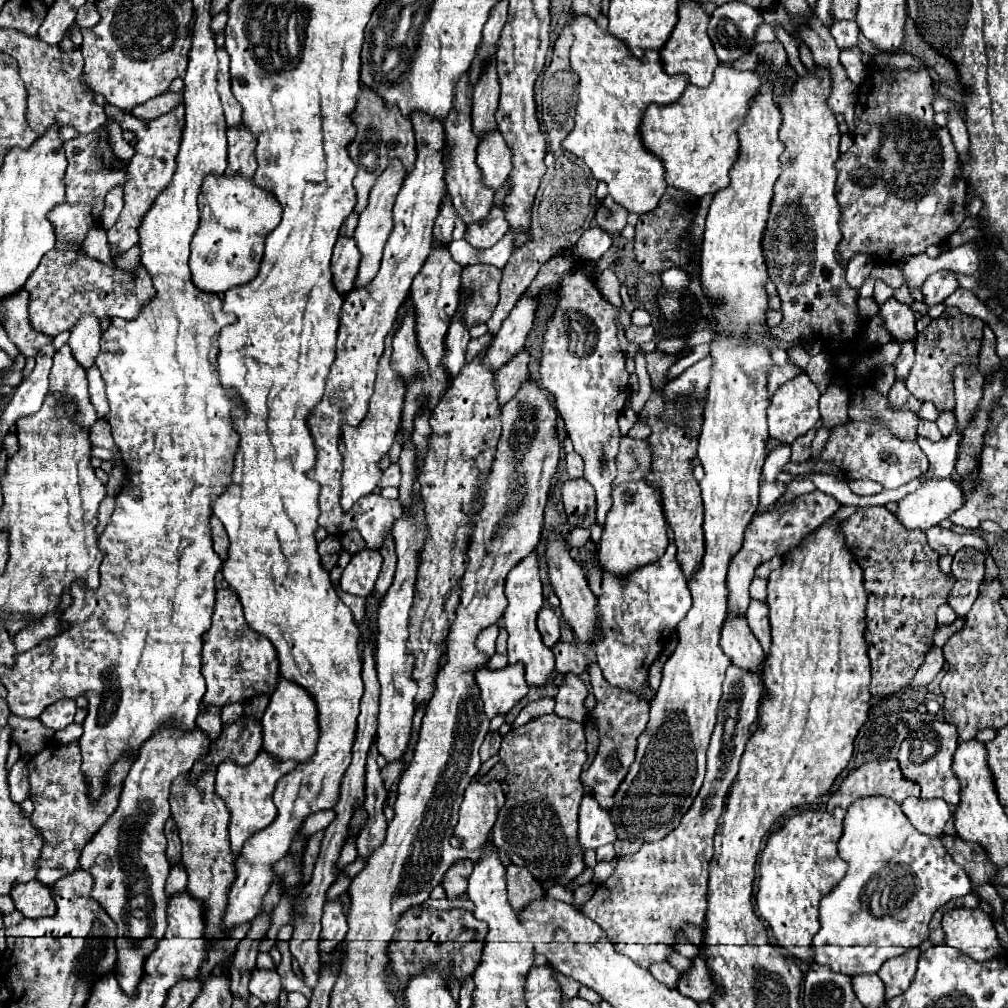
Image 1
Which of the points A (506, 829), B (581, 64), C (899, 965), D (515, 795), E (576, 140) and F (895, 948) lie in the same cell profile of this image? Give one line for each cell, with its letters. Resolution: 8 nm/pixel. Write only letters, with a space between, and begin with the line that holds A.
A D
B E
C
F

